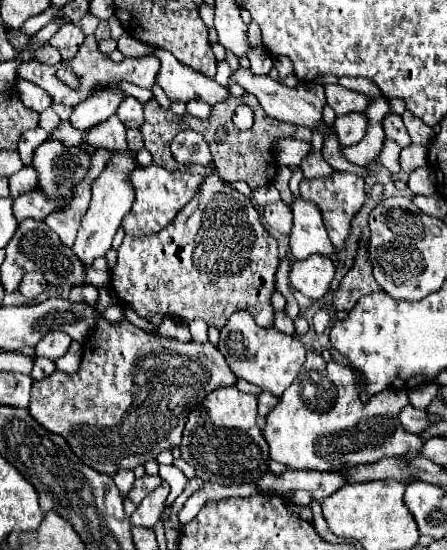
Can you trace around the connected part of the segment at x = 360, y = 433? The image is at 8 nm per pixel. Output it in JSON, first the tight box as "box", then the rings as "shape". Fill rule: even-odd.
{"box":[261,347,423,471],"shape":[[[309,347],[299,377],[281,395],[275,409],[271,409],[261,431],[269,443],[271,459],[295,471],[341,471],[355,465],[369,465],[383,457],[419,453],[417,449],[423,441],[407,433],[397,419],[399,411],[409,405],[407,393],[385,389],[363,401],[362,383],[361,373],[351,365],[325,361],[321,353]]]}

